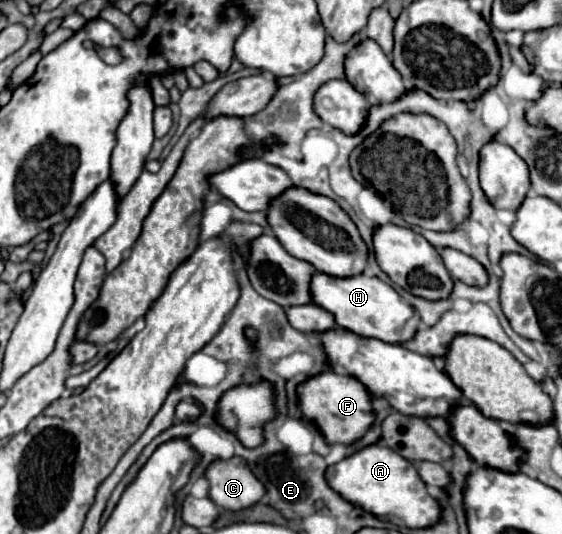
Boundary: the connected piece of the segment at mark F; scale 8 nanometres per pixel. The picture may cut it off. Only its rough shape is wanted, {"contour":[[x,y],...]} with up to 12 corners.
{"contour":[[323,371],[299,385],[305,417],[329,445],[375,421],[369,389]]}

